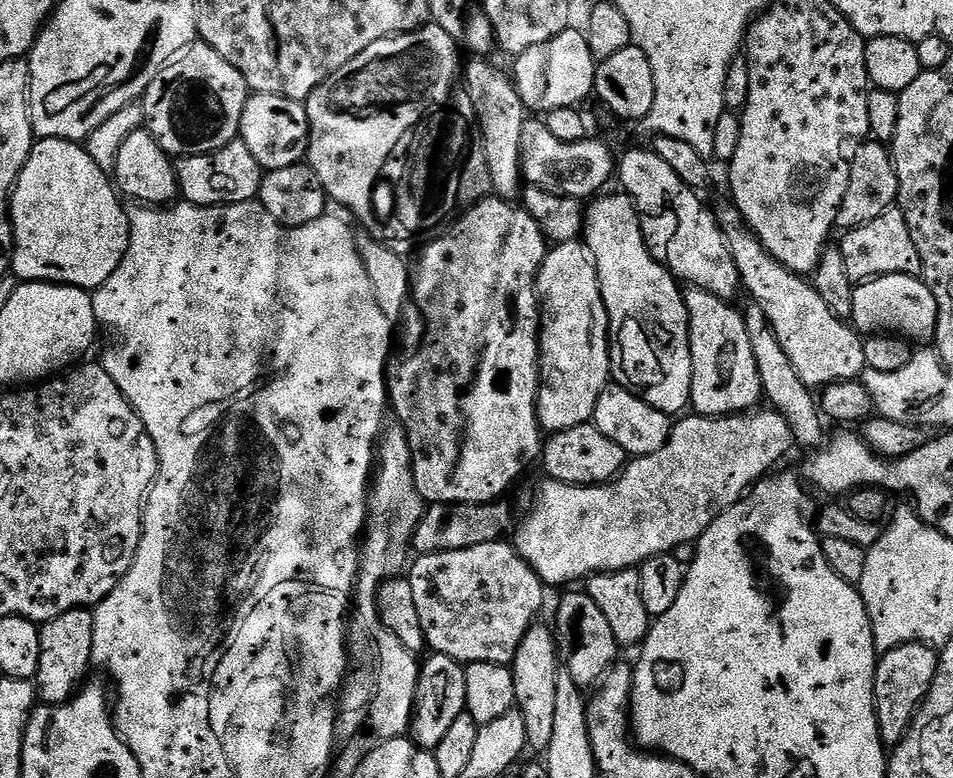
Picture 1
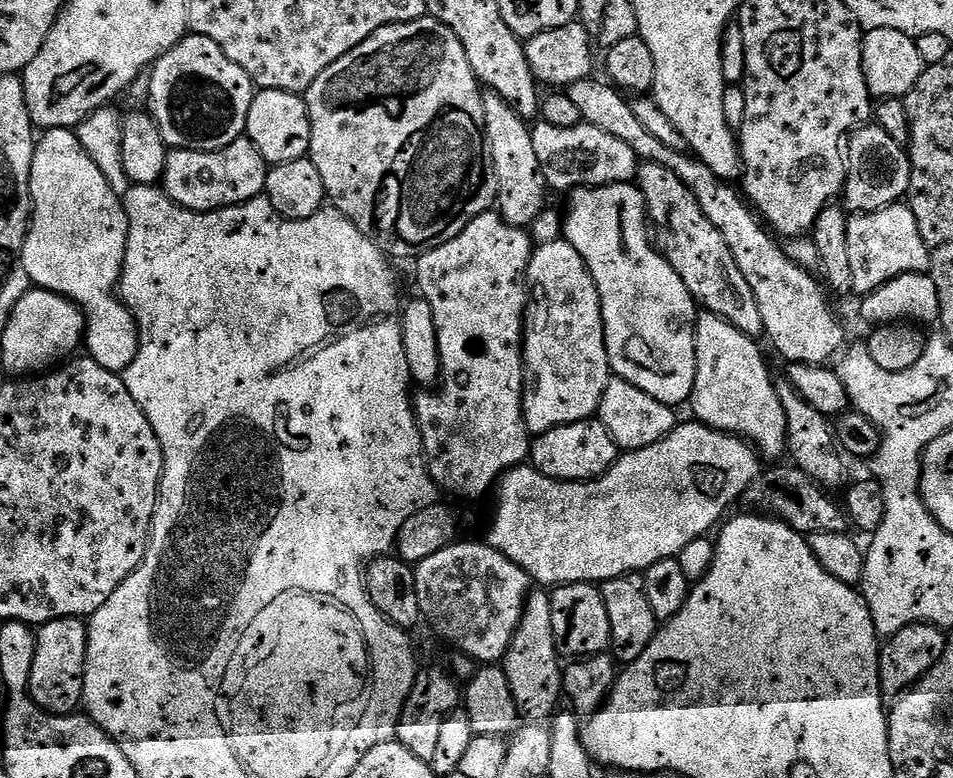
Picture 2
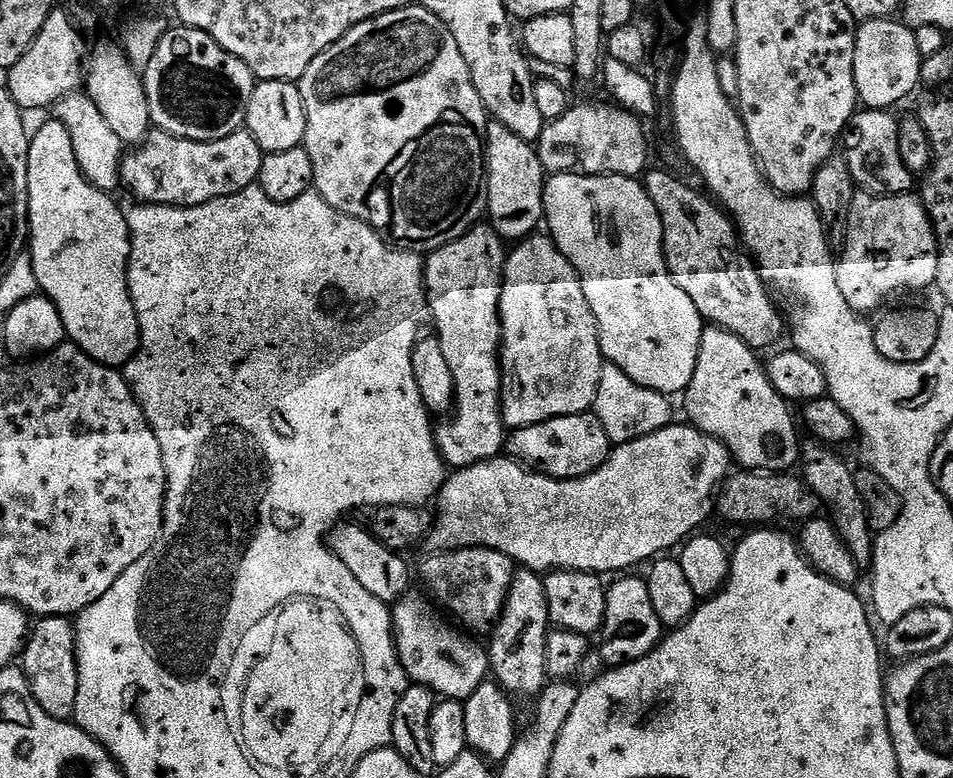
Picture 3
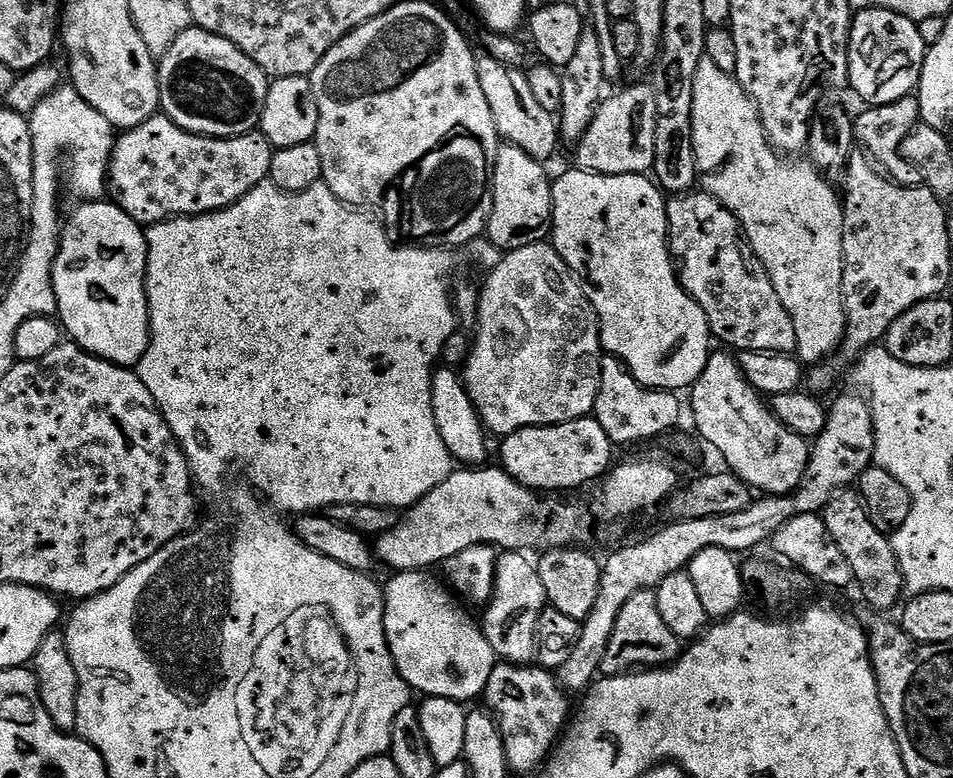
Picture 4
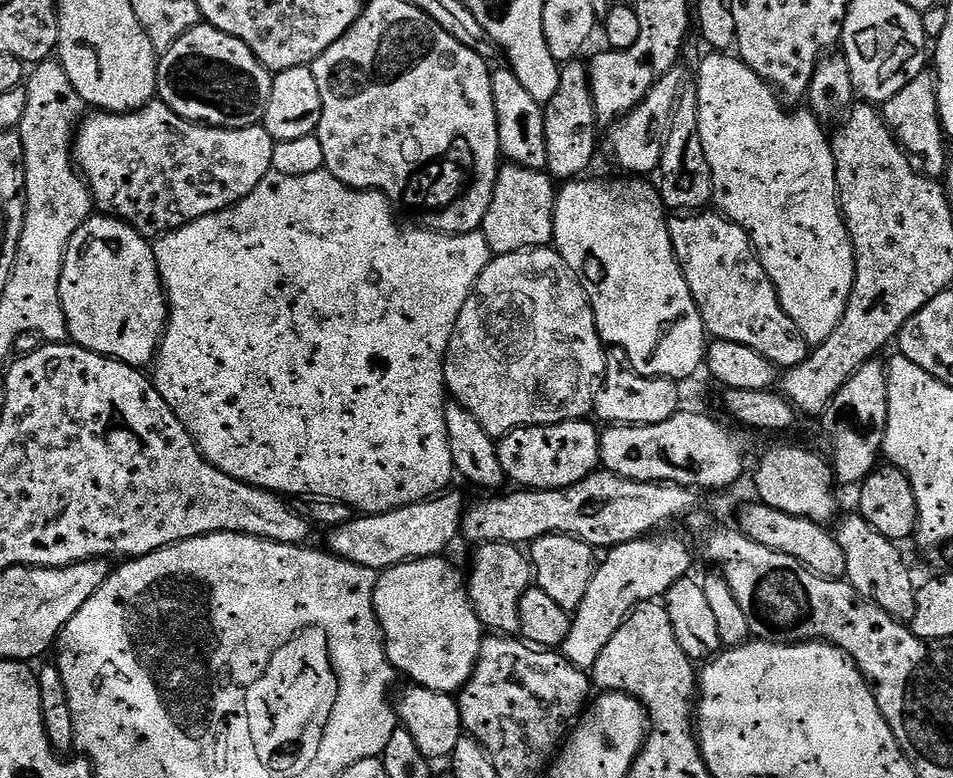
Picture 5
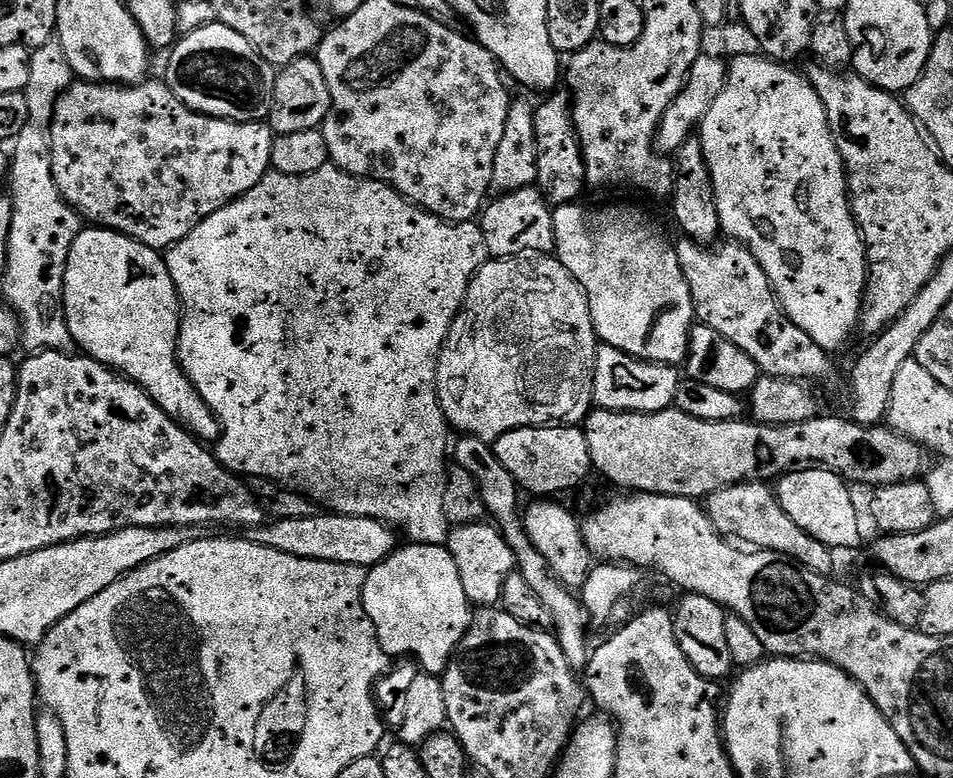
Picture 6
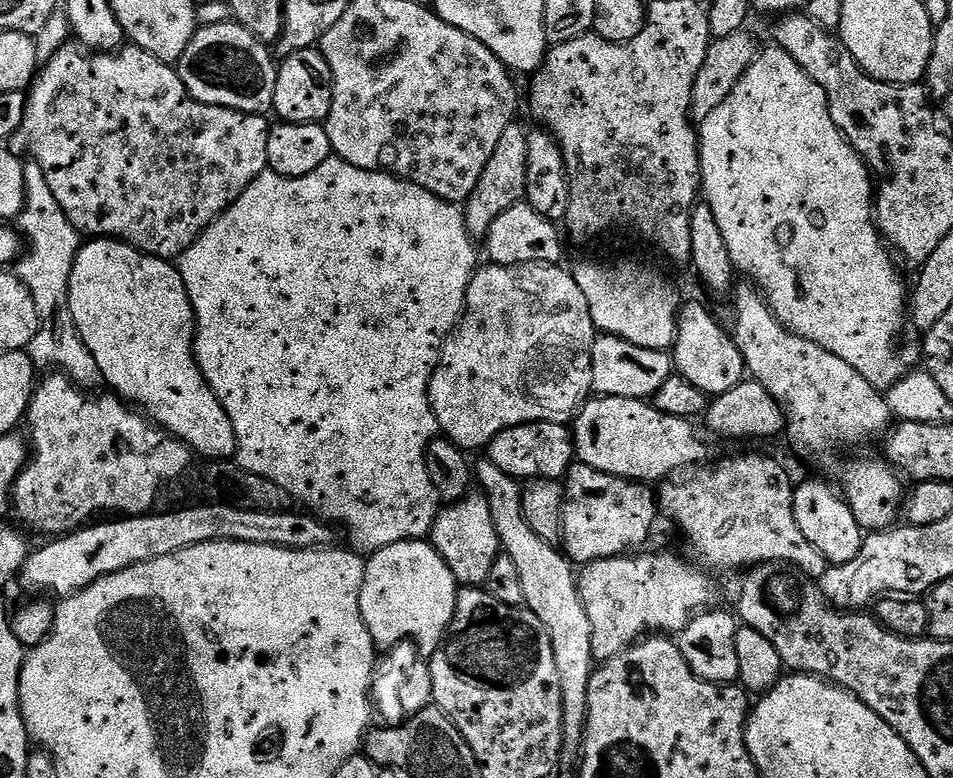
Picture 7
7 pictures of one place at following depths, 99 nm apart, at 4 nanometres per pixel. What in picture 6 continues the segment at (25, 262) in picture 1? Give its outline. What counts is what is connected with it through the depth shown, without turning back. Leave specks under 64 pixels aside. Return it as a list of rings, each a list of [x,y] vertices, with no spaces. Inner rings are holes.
[[[85,227],[70,246],[64,309],[72,343],[83,355],[133,380],[197,440],[219,441],[218,417],[206,406],[180,365],[180,295],[157,249],[109,228]]]

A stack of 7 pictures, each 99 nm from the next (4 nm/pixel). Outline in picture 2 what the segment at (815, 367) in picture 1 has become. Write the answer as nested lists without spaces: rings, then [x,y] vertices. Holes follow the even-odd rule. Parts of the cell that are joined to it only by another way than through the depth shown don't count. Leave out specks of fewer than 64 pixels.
[[[596,79],[579,80],[569,84],[566,89],[574,106],[578,106],[581,119],[621,138],[634,150],[639,161],[665,166],[681,178],[690,194],[694,194],[698,206],[702,206],[702,214],[706,214],[714,230],[726,238],[726,246],[730,246],[730,254],[734,254],[738,270],[742,270],[750,290],[754,290],[754,298],[758,298],[758,310],[762,310],[766,340],[785,356],[788,364],[827,365],[835,361],[841,351],[844,328],[836,321],[828,305],[829,293],[825,285],[819,279],[816,281],[809,269],[793,262],[782,244],[780,248],[781,241],[765,227],[761,217],[753,211],[735,183],[719,179],[708,166],[689,153],[662,144],[634,116],[631,103],[618,88],[607,81]]]

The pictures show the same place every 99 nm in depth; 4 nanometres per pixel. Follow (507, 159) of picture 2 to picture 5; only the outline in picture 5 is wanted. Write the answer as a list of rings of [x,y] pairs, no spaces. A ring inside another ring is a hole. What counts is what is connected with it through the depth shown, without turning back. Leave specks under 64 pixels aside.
[[[514,163],[501,167],[490,198],[490,210],[486,210],[482,225],[492,253],[501,256],[527,248],[549,247],[553,243],[557,191],[557,185],[547,171],[530,170]]]

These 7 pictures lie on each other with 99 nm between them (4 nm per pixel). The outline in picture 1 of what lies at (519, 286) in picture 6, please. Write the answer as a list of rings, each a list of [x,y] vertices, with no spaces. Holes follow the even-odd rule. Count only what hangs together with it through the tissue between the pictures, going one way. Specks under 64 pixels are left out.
[[[583,239],[557,243],[549,251],[536,279],[536,295],[540,298],[540,393],[536,399],[536,413],[540,427],[551,434],[570,430],[592,420],[598,398],[609,387],[612,374],[612,353],[608,330],[608,311],[602,302],[602,290],[594,254]]]

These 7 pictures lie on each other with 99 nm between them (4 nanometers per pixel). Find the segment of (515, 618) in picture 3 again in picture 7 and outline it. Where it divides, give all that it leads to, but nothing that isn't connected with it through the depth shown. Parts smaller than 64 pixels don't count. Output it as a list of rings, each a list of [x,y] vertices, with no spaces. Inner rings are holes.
[[[469,494],[455,504],[441,507],[430,533],[430,543],[448,563],[460,586],[487,585],[490,570],[502,555],[498,530],[494,530],[494,518],[490,514],[490,502],[482,494]]]

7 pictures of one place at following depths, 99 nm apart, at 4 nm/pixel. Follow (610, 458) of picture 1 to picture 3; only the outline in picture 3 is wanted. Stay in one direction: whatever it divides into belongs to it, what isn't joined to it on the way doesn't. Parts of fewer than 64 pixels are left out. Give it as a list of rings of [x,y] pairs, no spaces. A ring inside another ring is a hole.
[[[588,412],[559,416],[529,428],[515,429],[506,440],[506,452],[509,457],[519,460],[521,464],[539,472],[541,476],[552,476],[555,480],[577,480],[579,476],[597,472],[608,460],[609,451],[610,441],[602,422],[596,415]]]

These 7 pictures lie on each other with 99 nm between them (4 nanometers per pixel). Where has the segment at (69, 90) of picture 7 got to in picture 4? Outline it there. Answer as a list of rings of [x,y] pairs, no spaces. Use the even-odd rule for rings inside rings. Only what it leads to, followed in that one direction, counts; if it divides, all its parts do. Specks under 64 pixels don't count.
[[[157,114],[151,116],[146,122],[142,122],[142,126],[121,131],[117,135],[116,145],[112,151],[112,161],[108,163],[108,190],[110,200],[111,203],[119,206],[126,214],[130,214],[130,218],[134,218],[136,223],[141,226],[161,224],[163,220],[170,220],[178,216],[205,216],[208,212],[217,212],[223,208],[228,208],[232,204],[238,203],[247,192],[254,190],[254,186],[265,183],[268,180],[268,171],[270,170],[273,151],[273,146],[269,140],[264,135],[257,134],[256,132],[248,132],[244,136],[233,136],[230,140],[220,140],[217,136],[199,136],[193,132],[182,130],[169,116]]]

